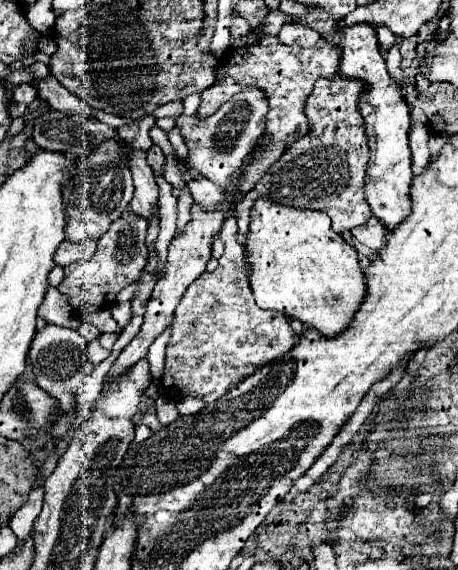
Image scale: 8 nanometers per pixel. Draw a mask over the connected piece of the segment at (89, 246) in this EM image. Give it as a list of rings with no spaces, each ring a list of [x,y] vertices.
[[[64,240],[58,248],[56,248],[56,254],[54,254],[54,262],[58,266],[68,266],[72,262],[78,262],[78,260],[88,260],[92,254],[94,254],[94,248],[96,248],[96,242],[90,240],[86,244],[78,244],[78,242],[72,242],[72,240]]]

